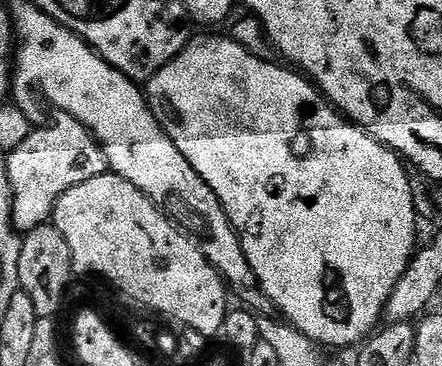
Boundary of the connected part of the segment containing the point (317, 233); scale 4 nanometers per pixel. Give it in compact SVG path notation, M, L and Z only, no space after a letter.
M197 35L189 40L187 46L169 64L162 66L158 74L151 76L146 81L148 106L174 142L174 146L182 150L186 162L190 162L190 166L194 166L197 174L208 183L210 190L218 194L242 242L242 250L246 250L246 258L250 258L250 266L254 266L254 274L258 274L258 282L264 293L272 300L277 313L301 334L308 336L313 345L329 344L332 348L348 348L351 344L359 345L377 331L376 323L379 320L381 323L385 315L391 292L402 278L403 272L407 270L418 248L418 243L416 244L416 200L412 197L412 184L408 181L409 169L405 161L391 148L378 143L369 132L365 132L363 128L357 128L351 120L331 107L320 89L299 71L283 63L280 63L281 65L271 64L270 61L255 56L250 49L243 48L238 41L227 40L227 35L221 35Z

